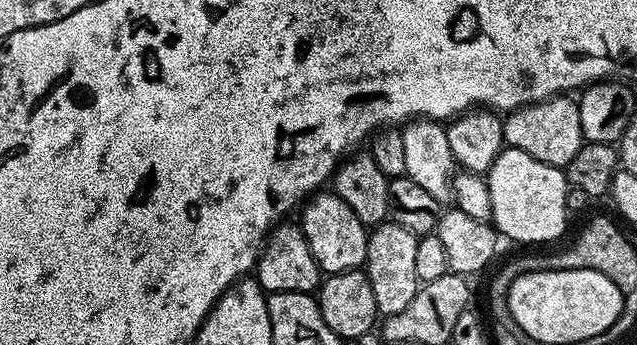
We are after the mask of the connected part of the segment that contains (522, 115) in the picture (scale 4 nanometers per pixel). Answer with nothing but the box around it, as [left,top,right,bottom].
[503,95,585,169]

